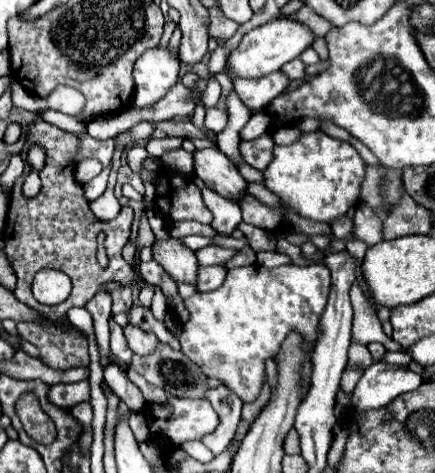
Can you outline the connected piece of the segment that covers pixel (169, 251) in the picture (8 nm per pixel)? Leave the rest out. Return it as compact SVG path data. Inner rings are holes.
M180 240L154 242L154 260L168 272L168 276L178 284L198 282L198 260L192 250L180 244Z

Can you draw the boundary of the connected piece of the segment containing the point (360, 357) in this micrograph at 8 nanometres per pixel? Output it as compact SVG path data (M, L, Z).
M352 342L352 344L350 344L350 350L348 350L348 364L350 364L350 366L368 368L368 366L372 364L372 356L370 356L368 348L366 348L364 344Z

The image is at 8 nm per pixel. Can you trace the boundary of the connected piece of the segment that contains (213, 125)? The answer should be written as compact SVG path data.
M206 110L206 128L214 132L222 132L226 126L226 112L224 110Z

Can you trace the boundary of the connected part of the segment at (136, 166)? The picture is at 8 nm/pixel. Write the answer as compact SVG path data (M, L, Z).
M134 146L132 150L128 150L126 160L128 166L134 170L134 174L144 174L144 160L148 160L148 152L142 146Z

